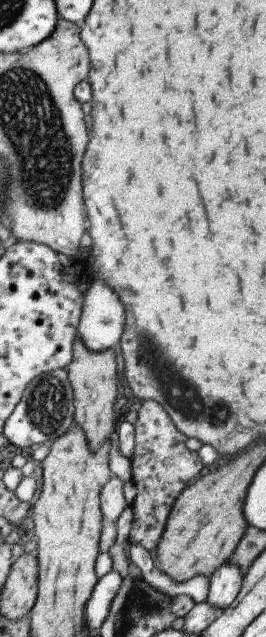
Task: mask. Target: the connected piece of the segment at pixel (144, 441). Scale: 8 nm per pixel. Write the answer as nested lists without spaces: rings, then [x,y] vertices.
[[[148,399],[137,412],[135,446],[129,470],[137,495],[131,506],[134,516],[127,540],[128,545],[142,546],[154,556],[176,499],[203,472],[205,465],[196,451],[186,447],[187,436],[178,430],[159,402]]]

